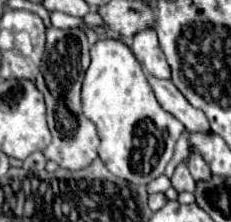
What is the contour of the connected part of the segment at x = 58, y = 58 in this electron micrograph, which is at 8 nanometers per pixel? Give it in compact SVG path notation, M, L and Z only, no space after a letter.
M46 29L46 51L40 65L40 75L36 79L38 89L46 97L48 107L48 127L52 131L52 143L44 149L46 159L56 161L60 167L78 171L88 167L98 157L98 133L92 121L82 115L80 103L80 85L84 81L84 73L90 65L90 43L86 39L84 29Z

